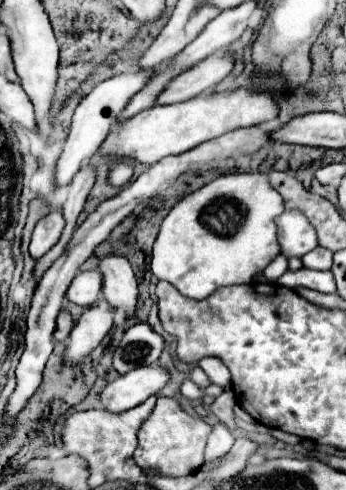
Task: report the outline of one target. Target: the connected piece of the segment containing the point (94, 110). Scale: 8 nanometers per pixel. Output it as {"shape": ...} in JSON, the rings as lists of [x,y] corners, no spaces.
{"shape":[[[130,70],[130,72],[124,72],[120,76],[112,76],[104,82],[100,82],[88,96],[84,96],[80,100],[80,104],[78,104],[74,116],[72,116],[72,126],[70,126],[68,140],[66,140],[64,150],[62,150],[62,154],[58,158],[58,164],[56,164],[56,184],[58,184],[58,188],[70,184],[74,174],[80,170],[82,162],[90,160],[96,154],[100,144],[106,140],[106,134],[110,132],[118,114],[124,110],[128,100],[148,82],[150,74],[152,74],[152,70]]]}

